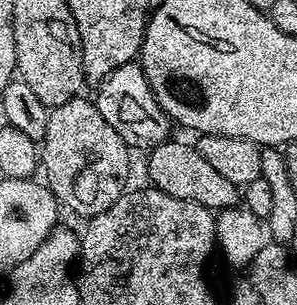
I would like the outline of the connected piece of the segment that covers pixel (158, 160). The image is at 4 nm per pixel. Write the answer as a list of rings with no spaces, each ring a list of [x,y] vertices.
[[[167,139],[149,150],[146,169],[150,172],[149,184],[155,189],[172,195],[172,199],[188,199],[208,207],[212,211],[232,209],[239,204],[240,189],[229,179],[224,179],[220,171],[215,171],[204,160],[204,155],[193,145],[185,145],[182,141]]]

